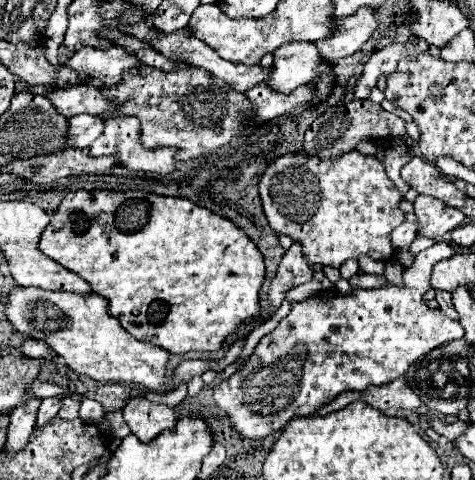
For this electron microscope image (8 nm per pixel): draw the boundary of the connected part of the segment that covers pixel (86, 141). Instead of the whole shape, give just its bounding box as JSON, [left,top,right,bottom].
[66,114,102,148]

